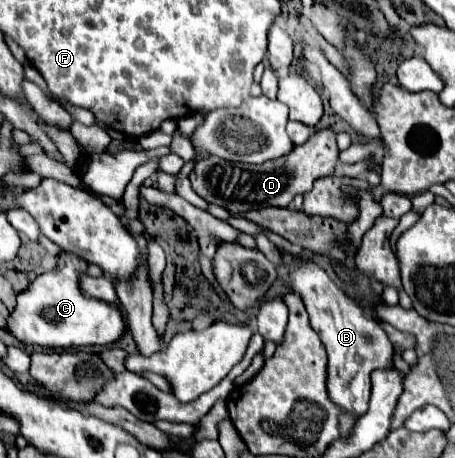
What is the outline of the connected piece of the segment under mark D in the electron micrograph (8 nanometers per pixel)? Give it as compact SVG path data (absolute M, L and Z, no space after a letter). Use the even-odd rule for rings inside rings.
M321 130L315 132L305 144L295 146L291 154L263 162L259 166L255 164L239 164L239 162L227 162L217 160L217 156L207 156L205 160L199 160L195 168L189 174L193 190L205 198L209 204L223 206L229 212L249 212L257 208L287 208L297 194L309 192L313 188L313 182L317 178L329 176L335 170L337 164L337 144L335 144L335 132Z

